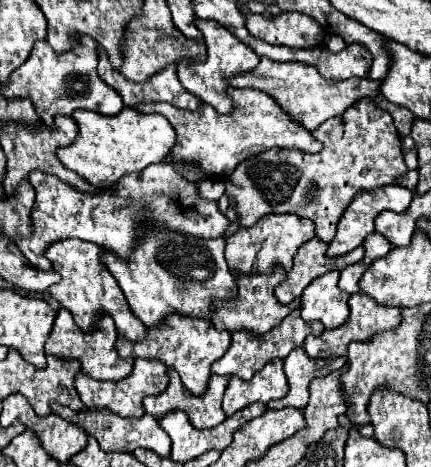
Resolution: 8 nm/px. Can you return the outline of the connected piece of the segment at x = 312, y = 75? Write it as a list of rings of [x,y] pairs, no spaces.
[[[262,58],[260,64],[246,74],[240,74],[230,80],[230,86],[234,88],[254,88],[270,94],[294,120],[304,124],[308,130],[316,130],[324,120],[332,116],[340,116],[356,104],[362,98],[374,100],[380,108],[390,112],[394,118],[394,124],[398,128],[400,136],[406,136],[406,108],[398,104],[390,104],[382,94],[380,94],[380,80],[370,80],[370,78],[348,78],[348,80],[326,80],[320,76],[320,72],[314,66],[306,64],[294,64],[294,62],[272,62],[270,58]]]

